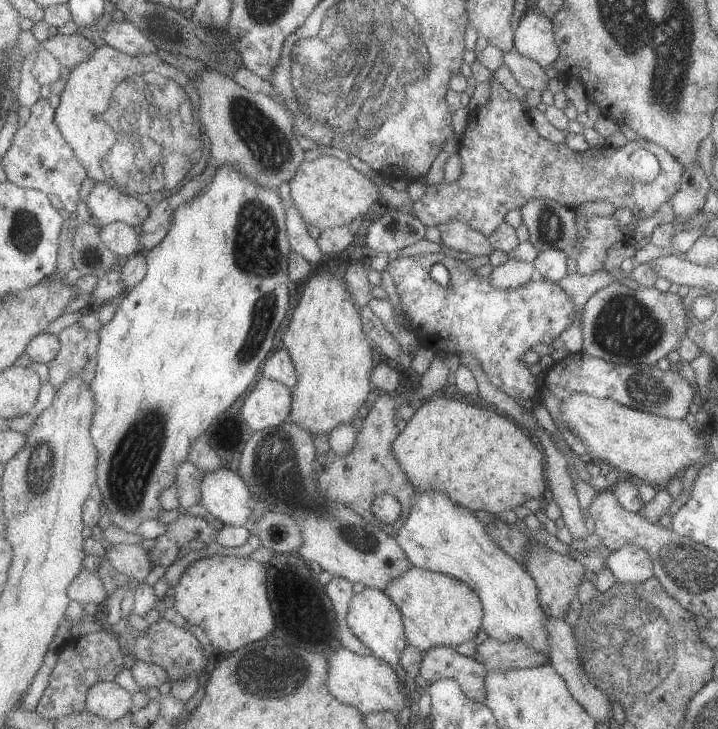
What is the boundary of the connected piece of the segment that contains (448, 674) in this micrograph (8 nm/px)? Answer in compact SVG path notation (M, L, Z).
M436 646L426 651L422 662L422 675L431 685L443 679L453 679L468 700L483 704L487 700L486 679L488 669L476 658L458 654L454 647Z

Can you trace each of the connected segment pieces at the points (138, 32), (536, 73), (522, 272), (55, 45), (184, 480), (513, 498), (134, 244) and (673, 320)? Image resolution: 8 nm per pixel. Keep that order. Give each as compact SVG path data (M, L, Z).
M130 20L112 21L107 27L105 41L106 45L114 46L116 50L130 55L161 53L160 48L152 42L150 36Z
M512 50L503 56L504 65L512 72L516 82L526 91L532 89L541 94L548 89L550 78L534 60L521 56Z
M510 257L504 264L494 267L489 278L496 288L518 288L536 276L533 262L522 262Z
M62 34L43 42L44 48L50 50L64 67L73 70L78 64L83 64L96 55L98 46L84 34L64 36Z
M191 460L180 466L179 480L176 484L180 488L180 499L184 509L190 510L194 506L203 505L202 484L204 480L205 474Z
M431 397L422 403L416 417L396 440L394 449L416 489L444 490L456 504L463 505L468 511L482 510L501 517L505 511L525 506L527 501L548 497L542 466L543 450L519 424L490 408L478 408L452 398Z
M125 221L102 226L101 234L108 248L124 258L136 256L143 245L142 237L138 236L136 228Z
M614 282L590 296L583 307L582 351L616 365L654 366L672 350L678 351L686 328L686 308L674 289L666 293L655 287L633 290Z

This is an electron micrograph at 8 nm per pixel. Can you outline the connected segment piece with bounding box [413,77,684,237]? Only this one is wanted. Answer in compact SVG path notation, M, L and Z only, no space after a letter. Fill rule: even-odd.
M493 77L489 82L492 94L488 104L470 114L469 126L460 139L458 153L462 164L460 180L455 184L443 181L428 186L425 195L413 205L413 213L428 227L438 227L444 222L458 220L482 232L484 236L490 237L499 229L500 224L504 223L505 215L510 210L520 210L530 200L540 198L554 200L566 208L577 211L588 203L606 200L616 209L628 208L636 220L641 221L652 217L663 204L677 197L684 168L666 148L641 138L634 142L628 141L626 146L621 148L605 145L602 148L575 152L565 143L554 144L542 138L532 125L527 112L524 112L520 100Z

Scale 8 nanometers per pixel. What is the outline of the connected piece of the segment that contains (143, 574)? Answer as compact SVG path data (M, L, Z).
M131 540L127 544L114 544L107 550L107 557L118 571L127 575L133 582L144 582L156 568L150 550L146 546L137 545Z

